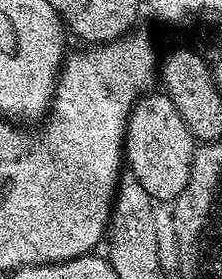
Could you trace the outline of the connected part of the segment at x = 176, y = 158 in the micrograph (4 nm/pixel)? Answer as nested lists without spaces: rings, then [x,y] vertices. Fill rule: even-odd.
[[[148,93],[135,104],[127,122],[125,163],[141,186],[155,201],[173,201],[189,185],[189,173],[197,150],[197,140],[189,133],[189,125],[181,121],[181,113],[165,93]]]

